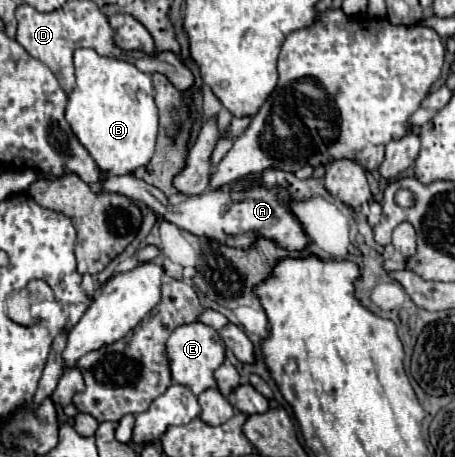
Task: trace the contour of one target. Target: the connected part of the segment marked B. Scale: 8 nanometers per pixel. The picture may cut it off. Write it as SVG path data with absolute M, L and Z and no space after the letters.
M78 48L74 52L76 88L66 106L66 120L74 136L88 148L100 170L132 174L150 162L158 132L158 110L154 104L154 86L150 76L134 64L116 58L98 56L94 50Z

